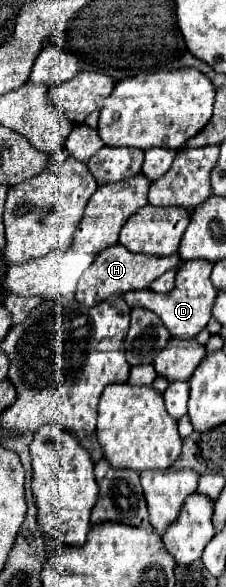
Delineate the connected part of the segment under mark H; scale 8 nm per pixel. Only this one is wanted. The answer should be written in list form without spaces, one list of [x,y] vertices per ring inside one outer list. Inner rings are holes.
[[[120,244],[110,246],[110,248],[102,250],[100,254],[96,254],[96,258],[92,262],[92,268],[88,268],[88,272],[84,272],[84,276],[80,278],[80,284],[76,288],[76,300],[80,304],[92,308],[92,306],[100,304],[102,300],[106,300],[114,294],[124,294],[124,292],[130,292],[130,290],[144,290],[160,274],[176,268],[178,264],[180,264],[178,254],[168,256],[168,258],[156,258],[156,256],[148,256],[148,254],[132,254]]]

